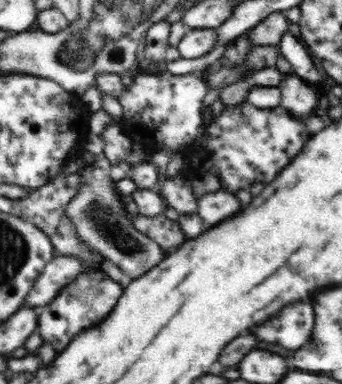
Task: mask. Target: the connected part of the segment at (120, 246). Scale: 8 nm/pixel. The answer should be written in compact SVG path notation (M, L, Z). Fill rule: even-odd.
M103 155L97 158L93 166L84 167L80 172L81 187L65 207L65 216L71 218L75 230L85 244L89 244L103 259L113 261L125 275L137 279L165 259L168 251L164 250L153 239L146 237L133 226L132 217L125 210L115 182L109 175L111 162Z

